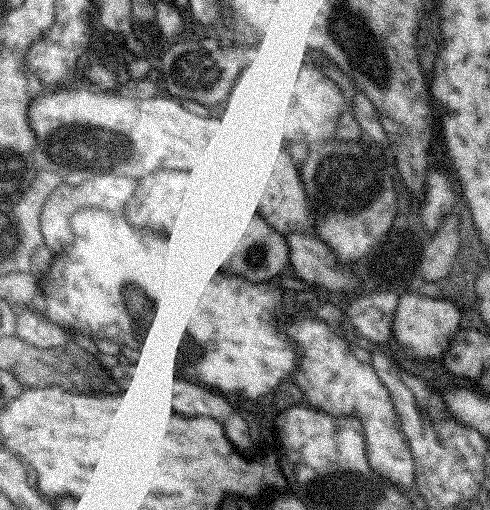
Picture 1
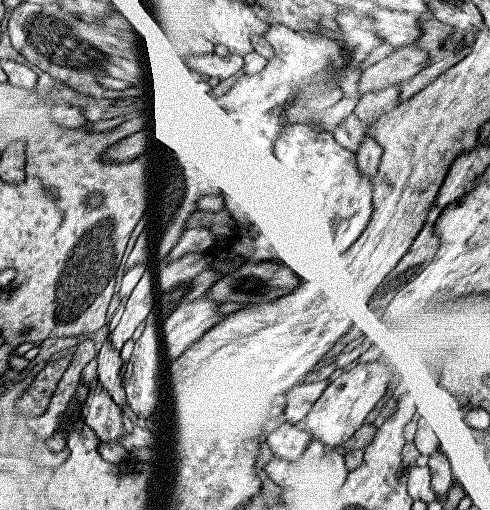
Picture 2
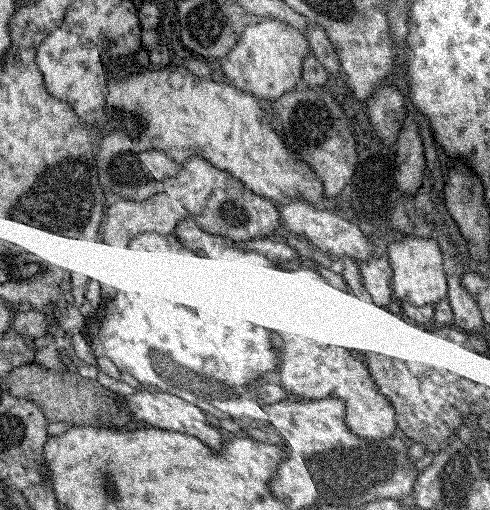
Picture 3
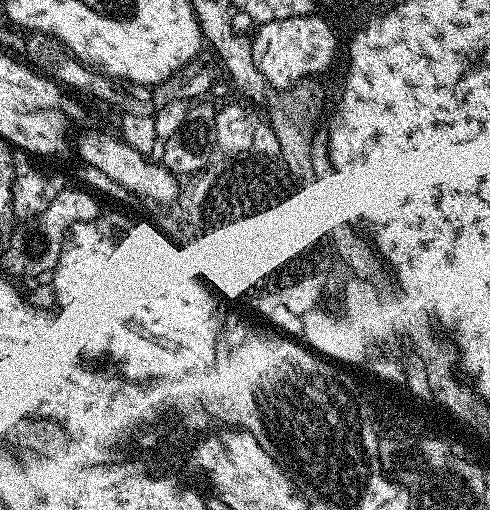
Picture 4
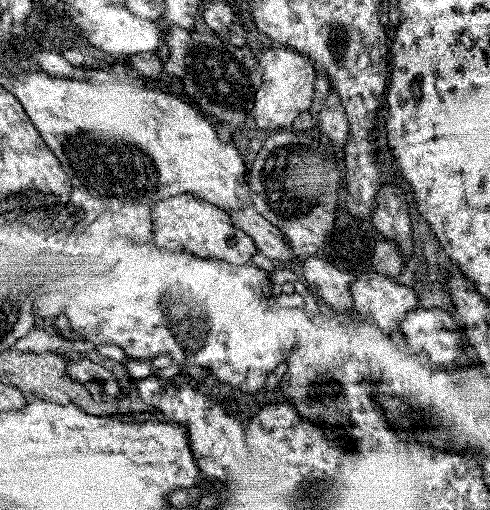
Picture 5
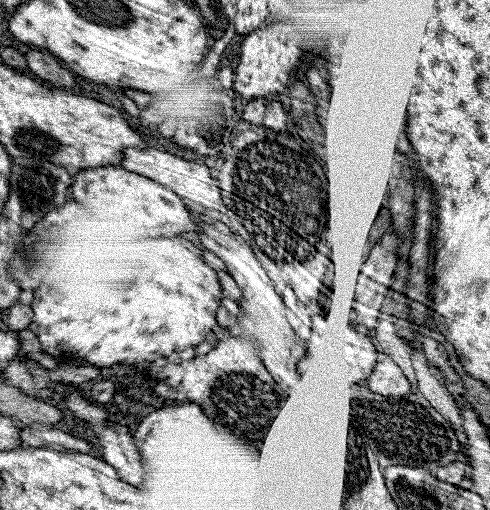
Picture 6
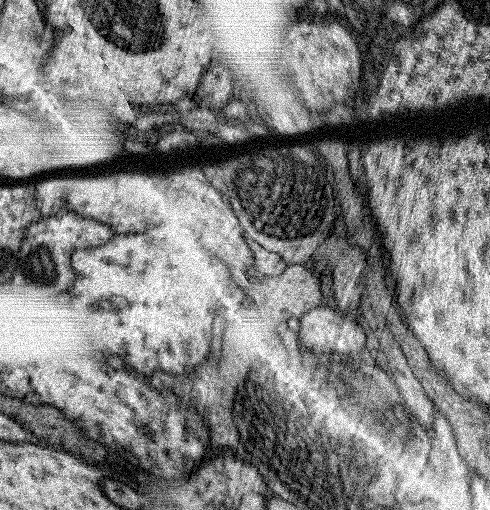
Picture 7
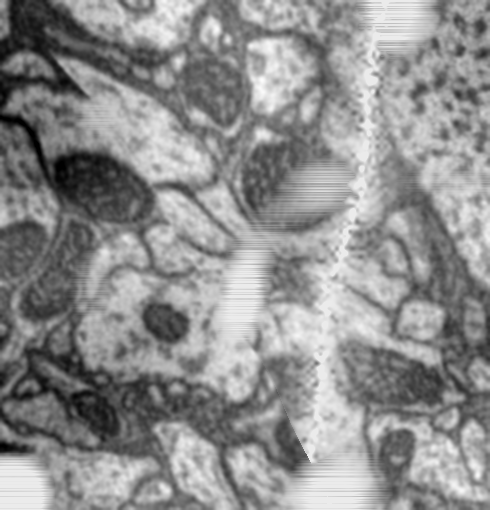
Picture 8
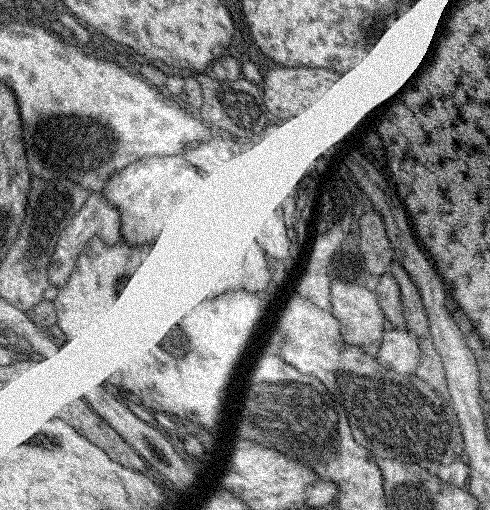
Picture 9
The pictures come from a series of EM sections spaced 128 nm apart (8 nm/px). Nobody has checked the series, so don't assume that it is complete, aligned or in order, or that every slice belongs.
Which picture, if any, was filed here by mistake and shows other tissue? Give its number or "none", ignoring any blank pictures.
2

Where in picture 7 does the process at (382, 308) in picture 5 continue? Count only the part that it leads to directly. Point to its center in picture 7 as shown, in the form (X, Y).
(297, 291)

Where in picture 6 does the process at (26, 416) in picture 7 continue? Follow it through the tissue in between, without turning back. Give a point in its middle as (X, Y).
(31, 411)

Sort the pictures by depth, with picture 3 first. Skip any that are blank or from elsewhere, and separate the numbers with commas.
3, 1, 5, 8, 9, 6, 4, 7

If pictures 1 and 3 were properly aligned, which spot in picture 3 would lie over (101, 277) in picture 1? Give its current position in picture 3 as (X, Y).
(123, 328)

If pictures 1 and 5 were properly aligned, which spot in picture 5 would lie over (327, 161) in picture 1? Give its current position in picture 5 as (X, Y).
(284, 151)

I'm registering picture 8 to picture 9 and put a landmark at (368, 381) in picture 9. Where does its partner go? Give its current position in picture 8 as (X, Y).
(361, 347)

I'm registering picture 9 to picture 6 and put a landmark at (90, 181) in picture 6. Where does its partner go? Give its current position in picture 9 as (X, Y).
(106, 182)

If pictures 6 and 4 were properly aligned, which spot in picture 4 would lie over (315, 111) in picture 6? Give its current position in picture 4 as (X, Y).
(322, 134)

